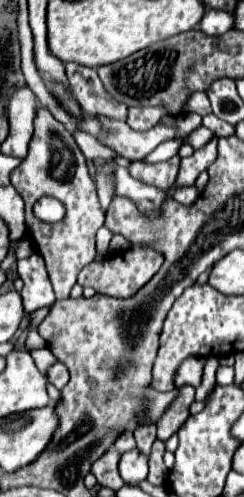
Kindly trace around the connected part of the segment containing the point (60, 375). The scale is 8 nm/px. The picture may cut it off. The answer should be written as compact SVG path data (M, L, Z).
M57 361L55 365L49 367L47 377L49 377L49 381L51 381L57 389L63 389L63 387L67 385L67 381L69 381L69 371L67 371L67 367L65 367L61 361Z

